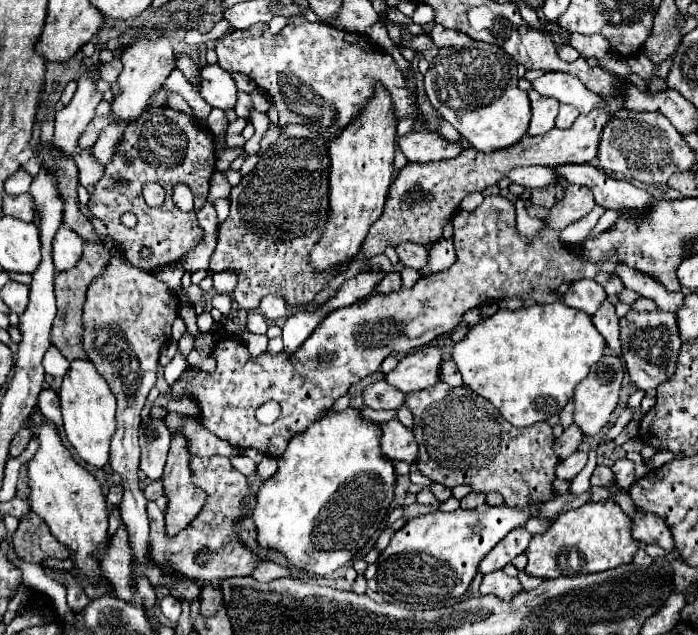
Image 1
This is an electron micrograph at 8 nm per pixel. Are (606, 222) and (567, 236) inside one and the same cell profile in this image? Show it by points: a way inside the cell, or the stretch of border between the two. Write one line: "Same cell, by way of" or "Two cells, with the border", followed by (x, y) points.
Two cells, with the border (587, 238), (590, 231), (595, 227), (599, 219), (606, 212), (607, 209)

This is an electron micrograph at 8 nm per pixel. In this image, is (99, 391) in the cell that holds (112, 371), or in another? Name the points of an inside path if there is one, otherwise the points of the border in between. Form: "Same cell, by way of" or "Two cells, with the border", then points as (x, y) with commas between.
Two cells, with the border (89, 360), (94, 363), (94, 367), (98, 370), (98, 375), (106, 381), (117, 401), (115, 416), (117, 429), (111, 440), (109, 465)

